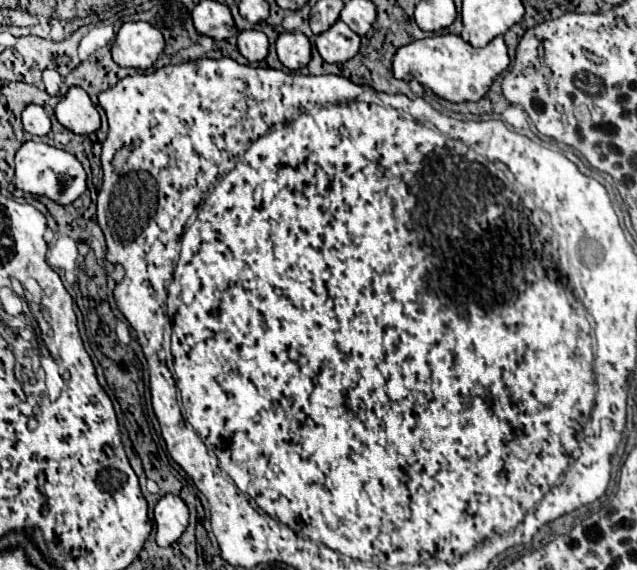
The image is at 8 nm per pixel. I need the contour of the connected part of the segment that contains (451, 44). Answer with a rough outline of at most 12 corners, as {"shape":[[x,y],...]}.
{"shape":[[436,34],[402,46],[398,80],[448,102],[478,102],[510,64],[502,36],[484,48]]}

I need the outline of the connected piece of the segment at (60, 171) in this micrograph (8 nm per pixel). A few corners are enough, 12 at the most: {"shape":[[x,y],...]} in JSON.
{"shape":[[24,142],[14,186],[72,204],[86,170],[66,150]]}

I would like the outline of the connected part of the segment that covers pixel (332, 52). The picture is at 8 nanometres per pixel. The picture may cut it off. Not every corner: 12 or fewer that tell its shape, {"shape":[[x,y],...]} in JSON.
{"shape":[[342,20],[316,38],[326,62],[342,64],[360,50],[360,36]]}

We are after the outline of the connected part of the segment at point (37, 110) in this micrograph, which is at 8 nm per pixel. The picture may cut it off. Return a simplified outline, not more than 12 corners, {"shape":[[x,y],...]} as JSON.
{"shape":[[26,106],[22,124],[28,134],[48,136],[52,130],[42,106]]}

